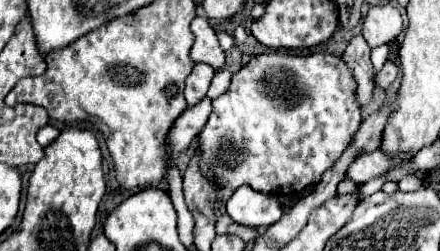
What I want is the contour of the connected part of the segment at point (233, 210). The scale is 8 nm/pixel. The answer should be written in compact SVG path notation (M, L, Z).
M251 186L237 188L227 200L227 214L243 226L271 226L275 224L283 210L279 204L279 194L257 192Z

